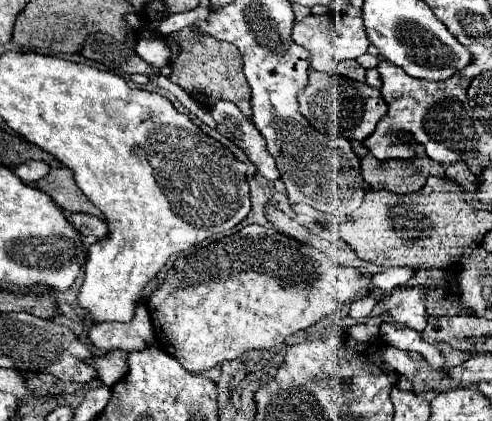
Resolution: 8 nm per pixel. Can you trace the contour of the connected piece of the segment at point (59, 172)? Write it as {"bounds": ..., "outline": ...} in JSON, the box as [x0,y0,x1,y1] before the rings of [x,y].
{"bounds":[37,165,105,221],"outline":[[[63,165],[53,167],[47,177],[39,179],[37,189],[45,191],[59,207],[63,207],[67,211],[89,213],[89,215],[95,215],[95,217],[105,221],[103,213],[83,195],[83,191],[79,191],[79,187],[73,179],[73,171],[63,167]]]}

